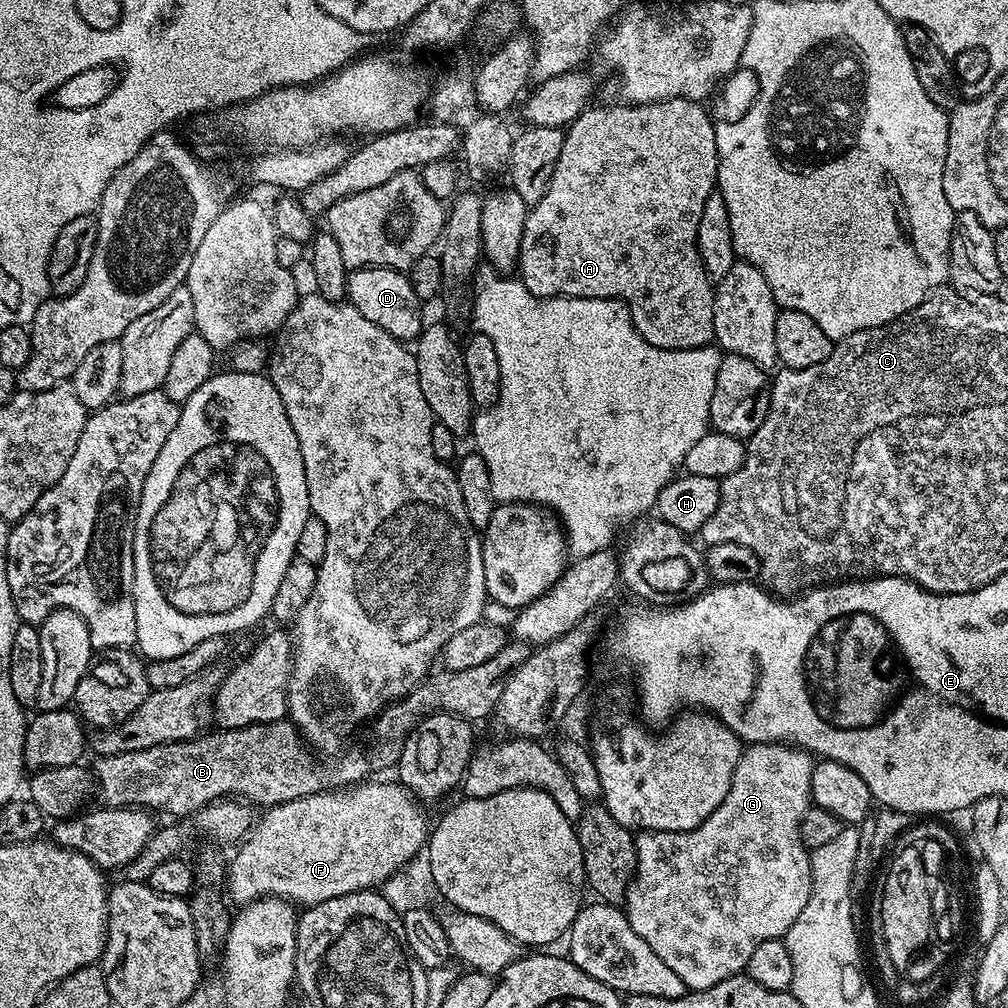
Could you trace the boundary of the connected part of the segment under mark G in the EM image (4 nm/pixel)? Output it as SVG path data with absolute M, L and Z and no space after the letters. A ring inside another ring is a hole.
M783 742L748 744L741 751L740 761L734 770L730 794L726 794L722 806L718 806L718 810L714 810L714 814L710 814L710 818L706 818L702 826L698 826L693 832L640 832L635 837L636 871L626 897L628 921L630 926L634 926L635 932L649 944L650 950L654 950L654 954L658 954L658 958L662 958L662 962L666 962L666 966L670 966L670 970L674 970L674 974L682 978L685 989L701 992L726 978L741 975L748 967L750 954L754 954L754 950L758 950L762 942L787 937L790 926L794 926L799 921L802 906L806 906L813 899L811 897L814 895L812 858L810 849L800 836L800 823L803 816L813 806L810 790L813 767L813 753L799 746Z

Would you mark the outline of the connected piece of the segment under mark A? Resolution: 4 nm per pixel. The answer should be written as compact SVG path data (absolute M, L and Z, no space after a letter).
M682 98L655 100L649 104L629 104L619 102L609 108L589 106L573 124L568 125L562 142L562 154L558 154L558 166L554 166L554 174L550 178L550 186L546 186L546 194L537 204L527 209L525 228L521 234L519 250L518 278L535 296L573 296L574 298L602 298L603 300L622 300L628 305L634 326L638 334L650 346L658 346L666 350L694 350L707 348L714 340L714 302L716 293L714 281L704 269L702 258L696 245L696 227L702 218L702 210L706 206L706 198L717 187L716 167L720 159L716 153L716 124L708 117L703 103Z

